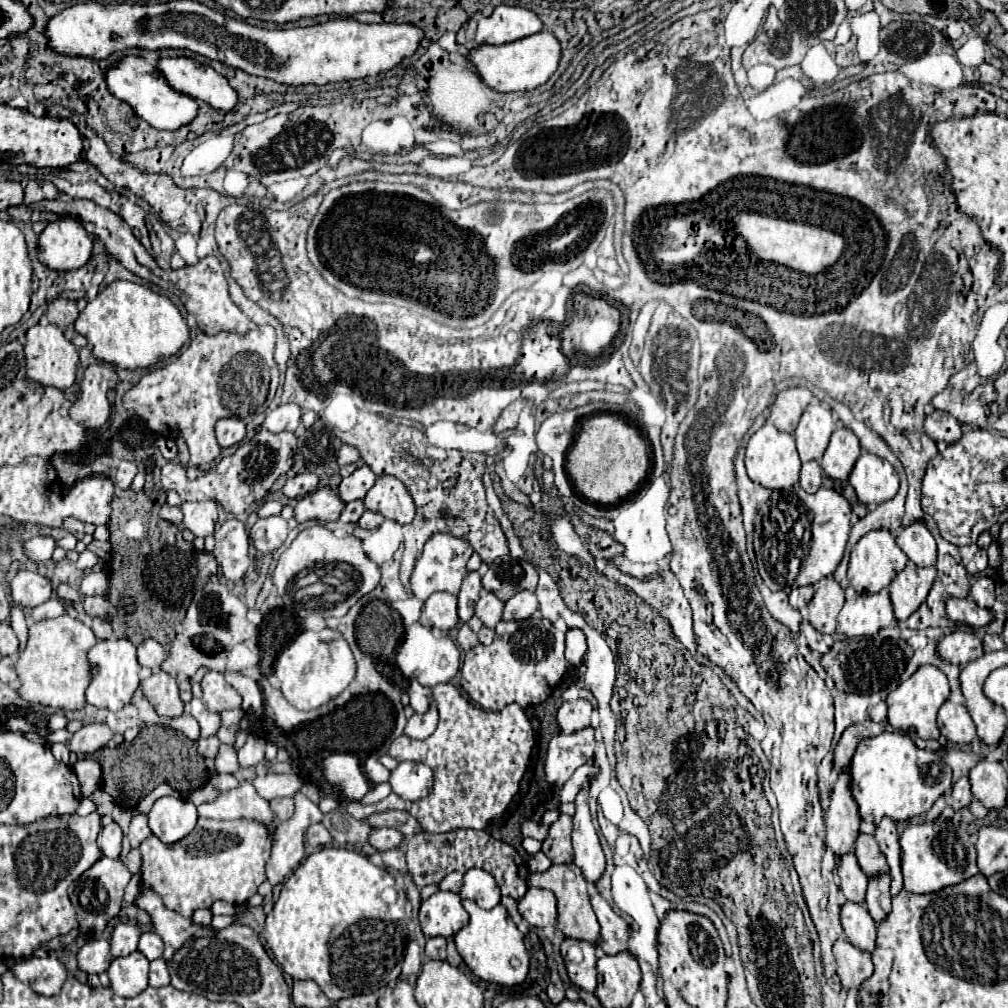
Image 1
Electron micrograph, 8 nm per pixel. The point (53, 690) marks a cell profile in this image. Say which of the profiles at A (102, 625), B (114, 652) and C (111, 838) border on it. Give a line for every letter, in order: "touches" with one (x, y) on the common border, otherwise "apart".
A: touches (94, 633)
B: touches (87, 655)
C: apart

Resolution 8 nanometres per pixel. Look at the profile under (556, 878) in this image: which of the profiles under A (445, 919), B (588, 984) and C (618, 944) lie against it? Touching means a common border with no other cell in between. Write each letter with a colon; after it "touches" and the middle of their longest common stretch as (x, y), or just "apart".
A: apart
B: touches (581, 939)
C: touches (596, 918)

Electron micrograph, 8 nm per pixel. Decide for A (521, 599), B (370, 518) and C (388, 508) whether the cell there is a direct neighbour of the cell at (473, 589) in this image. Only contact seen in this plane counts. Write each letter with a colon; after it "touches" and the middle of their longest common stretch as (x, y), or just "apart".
A: apart
B: apart
C: apart

